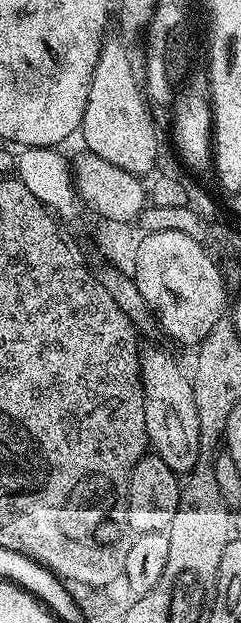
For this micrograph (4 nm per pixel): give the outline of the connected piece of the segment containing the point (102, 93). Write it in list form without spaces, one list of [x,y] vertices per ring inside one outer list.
[[[104,40],[97,67],[93,71],[93,79],[89,87],[89,99],[85,103],[85,115],[81,126],[81,138],[86,152],[101,155],[108,163],[121,167],[121,171],[129,171],[136,175],[146,175],[156,168],[159,157],[159,137],[155,134],[155,121],[147,110],[147,101],[139,90],[139,81],[135,78],[135,69],[131,66],[133,57],[125,53],[118,44]]]

